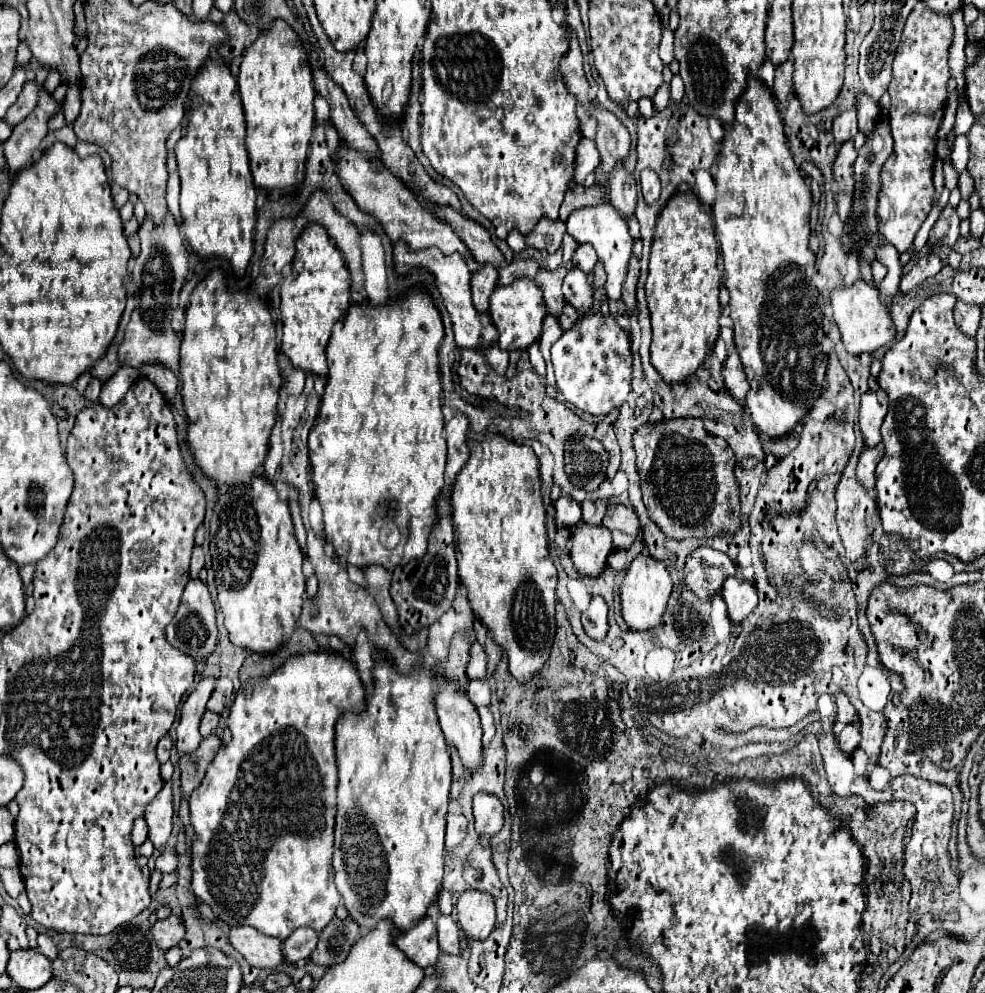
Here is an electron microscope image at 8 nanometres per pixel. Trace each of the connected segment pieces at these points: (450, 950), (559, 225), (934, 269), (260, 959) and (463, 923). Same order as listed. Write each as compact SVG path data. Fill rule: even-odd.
M439 916L437 920L437 932L439 932L439 948L441 952L447 954L457 954L459 952L459 926L451 916Z
M543 218L531 234L525 236L525 244L531 248L537 248L541 252L553 254L561 248L561 240L565 234L565 222L561 220L549 220Z
M929 252L929 254L925 254L925 256L921 256L919 262L901 278L901 286L899 286L901 292L903 292L903 294L909 292L909 290L915 288L917 284L921 284L925 278L935 276L941 268L943 268L943 262L941 262L941 258L939 258L937 254Z
M233 926L229 940L255 968L275 970L285 960L281 954L281 940L265 936L251 926Z
M467 890L459 896L457 922L469 938L485 940L495 928L495 898L481 890Z

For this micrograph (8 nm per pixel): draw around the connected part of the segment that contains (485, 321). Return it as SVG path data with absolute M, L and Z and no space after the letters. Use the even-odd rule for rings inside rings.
M401 240L393 242L393 264L399 276L403 276L405 266L411 268L423 268L427 272L431 272L435 276L435 288L441 294L443 306L447 308L451 320L453 320L453 332L455 332L455 342L461 348L475 348L475 344L483 344L483 356L489 360L489 364L495 368L497 374L505 374L507 370L507 362L509 362L509 354L505 350L501 350L497 344L491 344L493 340L497 340L497 330L493 328L491 320L487 316L481 316L473 302L471 302L471 286L469 286L469 270L465 260L461 258L461 254L441 254L441 250L437 248L427 248L427 250L411 250L405 242L401 244Z

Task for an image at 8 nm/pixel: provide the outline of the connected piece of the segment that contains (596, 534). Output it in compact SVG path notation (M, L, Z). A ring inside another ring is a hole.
M579 522L571 534L571 560L575 568L587 578L599 578L611 554L611 532L605 526L591 526Z

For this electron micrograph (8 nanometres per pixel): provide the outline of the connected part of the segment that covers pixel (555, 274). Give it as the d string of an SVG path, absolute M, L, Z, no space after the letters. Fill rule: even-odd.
M541 268L537 272L537 278L533 280L537 284L537 288L543 292L545 306L549 308L549 312L553 316L559 316L563 310L563 304L565 304L565 298L561 294L561 284L563 284L565 274L567 274L565 268L557 268L557 270Z

